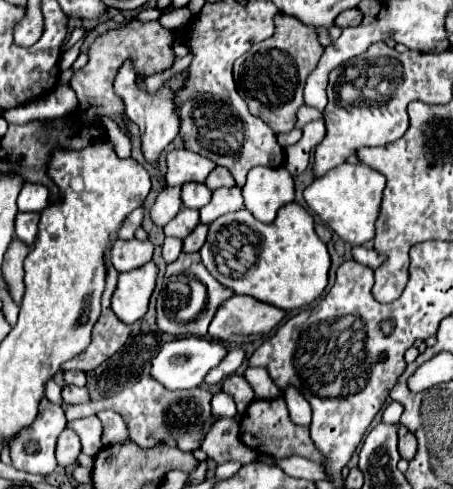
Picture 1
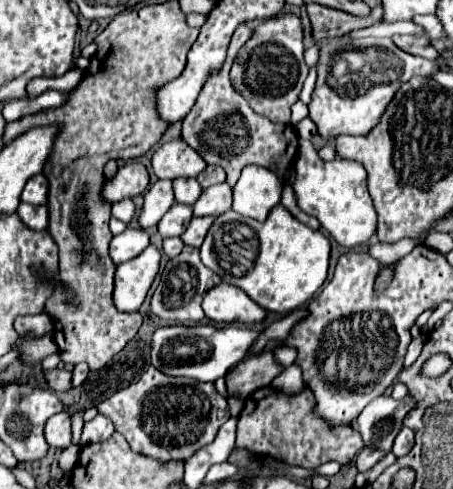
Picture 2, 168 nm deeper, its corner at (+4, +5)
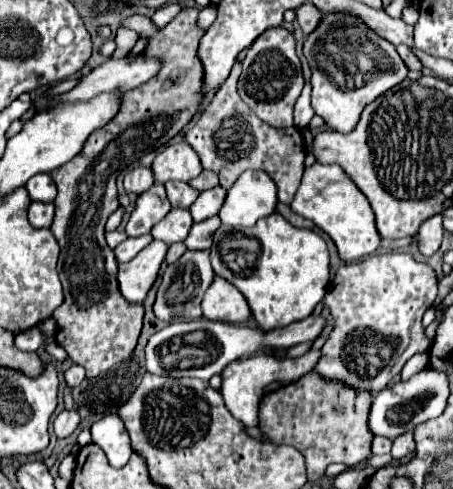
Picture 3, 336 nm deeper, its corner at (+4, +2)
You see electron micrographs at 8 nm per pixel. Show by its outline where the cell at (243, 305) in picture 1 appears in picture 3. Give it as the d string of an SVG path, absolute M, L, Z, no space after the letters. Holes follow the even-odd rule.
M219 276L205 292L201 308L207 320L223 320L235 324L235 322L247 322L251 318L251 308L245 296Z

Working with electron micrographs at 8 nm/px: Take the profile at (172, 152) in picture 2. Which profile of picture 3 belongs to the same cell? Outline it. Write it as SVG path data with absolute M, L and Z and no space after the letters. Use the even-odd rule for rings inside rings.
M187 142L167 146L161 154L157 154L151 168L157 184L165 184L169 180L191 182L203 170L197 152Z

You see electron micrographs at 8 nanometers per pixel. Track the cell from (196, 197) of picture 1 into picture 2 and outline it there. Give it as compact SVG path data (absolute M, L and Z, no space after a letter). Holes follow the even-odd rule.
M175 179L173 181L173 191L175 191L175 201L177 203L193 205L201 195L201 185L197 183L197 179Z

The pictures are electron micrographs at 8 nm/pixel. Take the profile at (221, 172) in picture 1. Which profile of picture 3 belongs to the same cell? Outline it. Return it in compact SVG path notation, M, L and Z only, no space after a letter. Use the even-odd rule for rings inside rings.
M203 170L195 180L191 180L189 182L193 188L197 188L197 190L209 190L209 188L215 188L215 186L219 186L219 178L217 178L217 174L215 172L211 172L211 170Z

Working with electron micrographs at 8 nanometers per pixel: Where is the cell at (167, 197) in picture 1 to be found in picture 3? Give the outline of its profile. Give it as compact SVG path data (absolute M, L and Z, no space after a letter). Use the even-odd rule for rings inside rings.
M153 184L147 192L137 198L135 210L127 222L127 236L143 236L149 234L151 228L167 216L171 204L165 194L165 186Z

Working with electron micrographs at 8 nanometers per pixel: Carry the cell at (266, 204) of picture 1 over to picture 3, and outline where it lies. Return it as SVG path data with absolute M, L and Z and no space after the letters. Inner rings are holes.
M245 170L227 192L219 218L225 226L255 226L259 218L273 214L275 206L277 186L269 174Z

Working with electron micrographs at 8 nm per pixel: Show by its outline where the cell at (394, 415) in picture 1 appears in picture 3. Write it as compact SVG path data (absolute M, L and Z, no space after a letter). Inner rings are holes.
M415 354L405 366L403 366L403 372L401 372L401 380L403 382L407 382L413 374L417 374L423 366L425 366L425 362L429 360L429 356L427 354Z

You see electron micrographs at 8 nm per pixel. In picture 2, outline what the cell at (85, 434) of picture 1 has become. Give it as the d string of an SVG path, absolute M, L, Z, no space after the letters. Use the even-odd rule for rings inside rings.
M97 415L93 421L89 421L85 427L83 427L83 435L81 435L81 445L87 445L87 443L99 443L99 441L105 441L113 435L115 427L113 423L105 417L105 415Z

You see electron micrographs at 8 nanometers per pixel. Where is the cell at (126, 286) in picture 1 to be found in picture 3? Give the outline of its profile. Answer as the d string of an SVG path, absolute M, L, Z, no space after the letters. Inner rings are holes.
M153 240L145 250L141 250L131 262L119 264L119 290L123 298L131 304L141 304L157 280L161 262L167 254L167 244Z

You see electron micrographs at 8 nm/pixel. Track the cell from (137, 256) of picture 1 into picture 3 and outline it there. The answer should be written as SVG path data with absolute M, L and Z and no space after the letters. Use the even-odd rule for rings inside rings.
M145 234L145 236L139 236L139 238L127 238L127 240L123 240L123 242L115 248L117 262L129 262L129 260L135 258L151 240L153 240L151 234Z

